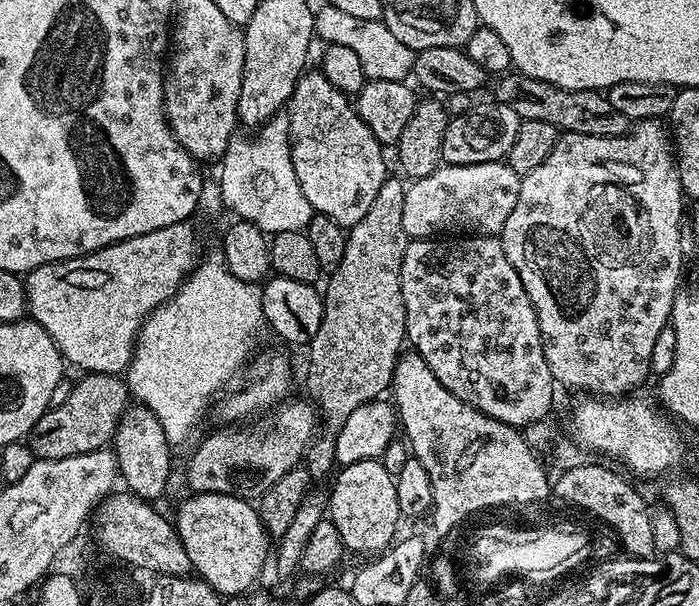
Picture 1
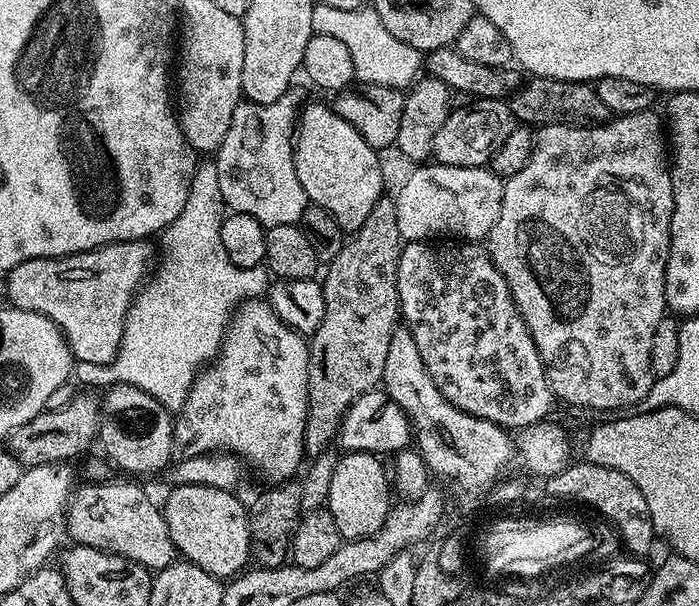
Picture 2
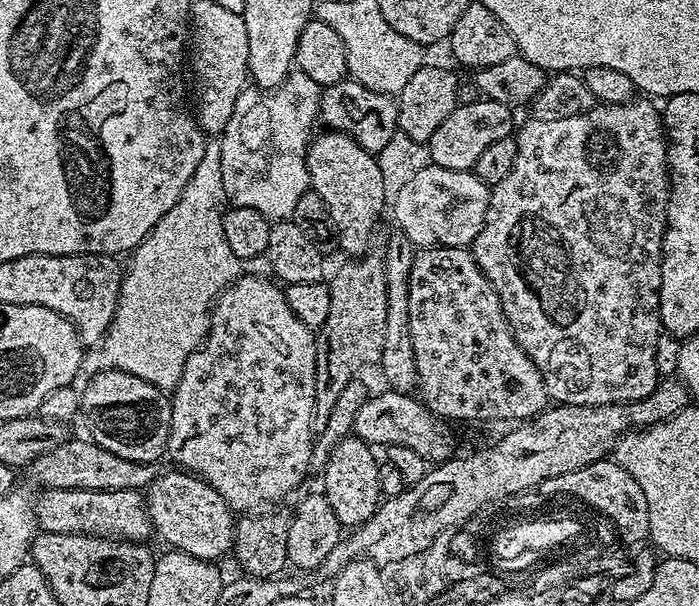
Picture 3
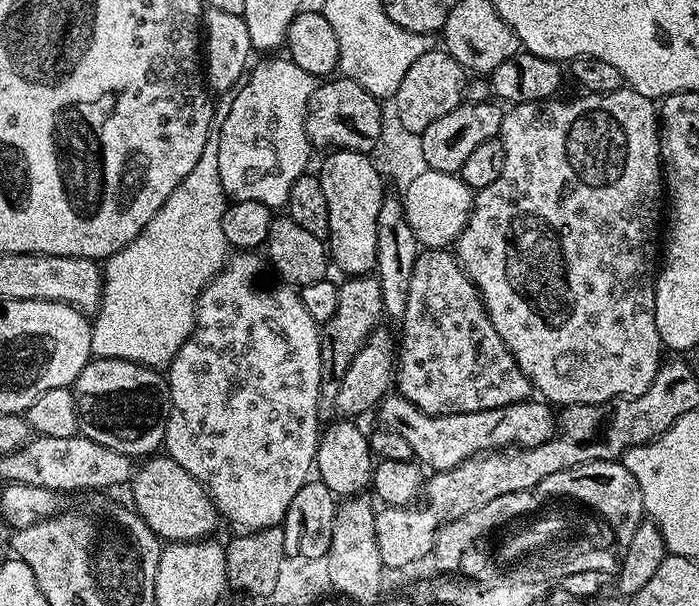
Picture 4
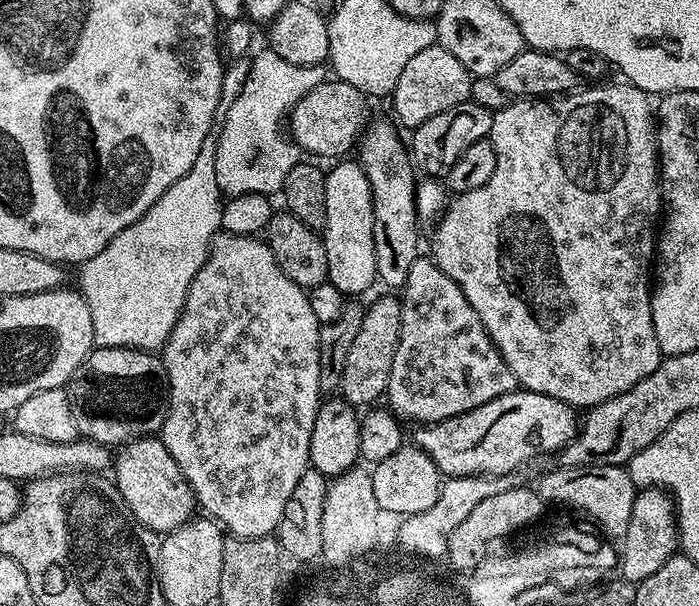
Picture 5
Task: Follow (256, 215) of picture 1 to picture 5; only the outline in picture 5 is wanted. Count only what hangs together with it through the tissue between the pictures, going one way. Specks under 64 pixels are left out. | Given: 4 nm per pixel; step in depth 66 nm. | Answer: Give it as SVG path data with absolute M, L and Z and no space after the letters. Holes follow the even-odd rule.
M272 49L262 50L255 56L238 94L229 106L227 103L222 128L220 134L217 133L216 136L214 174L217 175L220 192L230 198L246 193L262 193L270 196L273 195L272 192L279 193L283 189L286 175L290 174L290 170L300 160L299 148L285 130L287 118L292 106L328 76L327 69L323 65L295 66L294 63L279 58Z

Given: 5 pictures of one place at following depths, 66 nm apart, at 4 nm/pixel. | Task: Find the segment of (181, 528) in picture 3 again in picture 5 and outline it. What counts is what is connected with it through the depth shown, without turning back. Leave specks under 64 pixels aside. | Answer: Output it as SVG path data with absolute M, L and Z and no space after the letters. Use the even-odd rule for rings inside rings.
M143 436L140 440L131 440L123 445L114 456L114 483L122 494L128 509L151 532L167 534L178 526L193 519L197 511L196 496L186 482L182 470L178 470L178 462L170 458L170 450L166 450L164 441L156 436Z

